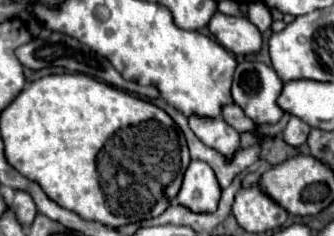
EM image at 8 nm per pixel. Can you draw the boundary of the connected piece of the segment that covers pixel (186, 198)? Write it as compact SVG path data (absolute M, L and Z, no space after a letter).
M194 160L190 162L184 174L184 182L176 202L188 208L190 212L208 214L208 212L216 212L220 194L222 194L222 188L214 176L214 170L206 162Z

